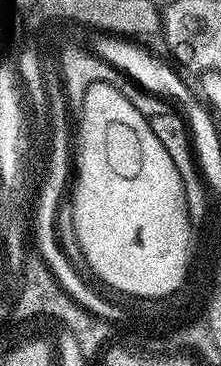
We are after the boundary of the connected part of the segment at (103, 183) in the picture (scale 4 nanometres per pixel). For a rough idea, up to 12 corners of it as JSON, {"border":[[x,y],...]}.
{"border":[[119,89],[78,112],[76,234],[108,289],[160,293],[190,206]]}

